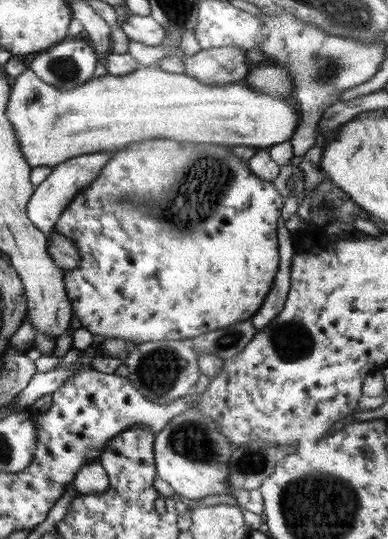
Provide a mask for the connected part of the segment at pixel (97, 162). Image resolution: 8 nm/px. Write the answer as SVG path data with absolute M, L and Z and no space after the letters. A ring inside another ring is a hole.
M108 152L82 154L71 157L52 168L50 175L39 186L35 186L34 193L27 203L27 216L36 229L47 237L54 232L55 223L59 220L62 211L69 206L74 197L77 197L87 185L90 185L101 174L102 168L106 166L111 157L112 153Z

